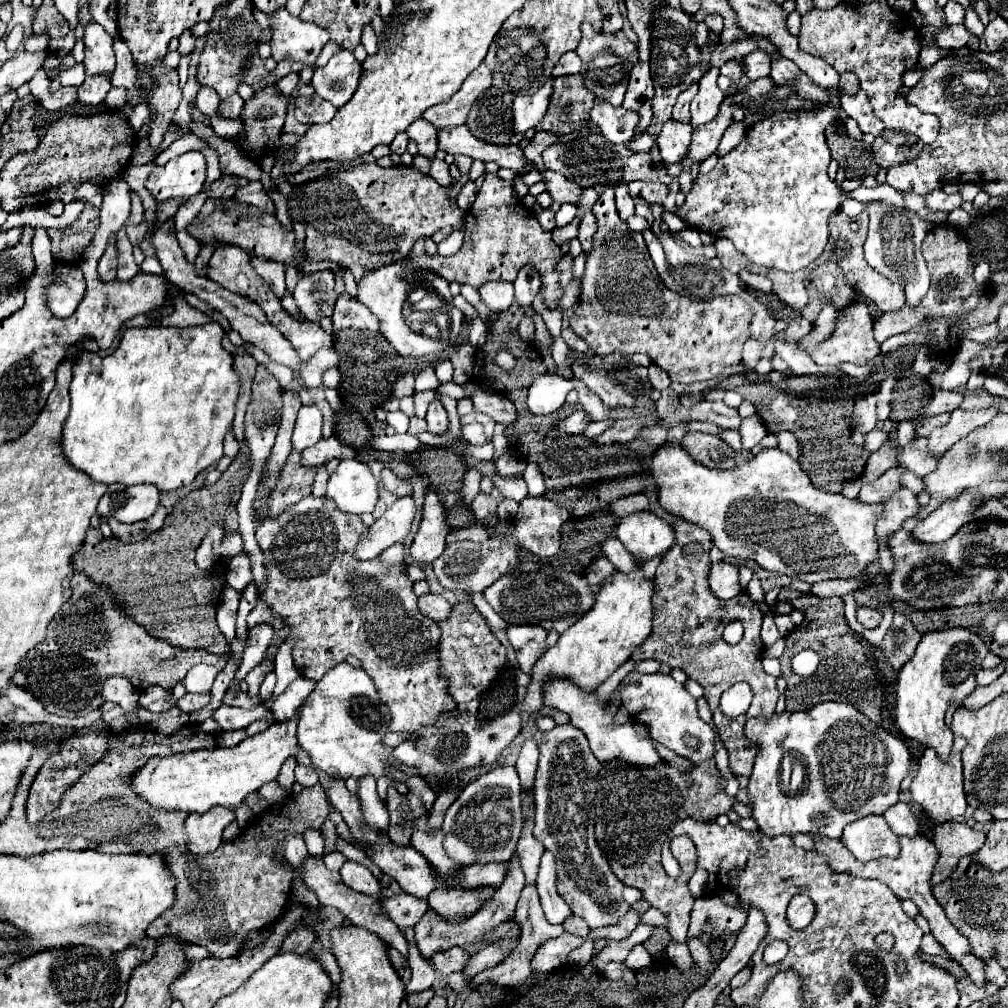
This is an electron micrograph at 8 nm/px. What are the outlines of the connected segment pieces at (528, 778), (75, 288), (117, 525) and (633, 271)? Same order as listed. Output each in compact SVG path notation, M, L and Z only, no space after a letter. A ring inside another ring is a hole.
M525 740L517 760L517 772L521 778L521 790L527 794L533 794L533 776L537 768L537 758L539 758L539 750L535 740Z
M71 268L65 280L55 280L47 290L47 302L57 318L71 316L85 296L85 278L81 268Z
M157 506L157 510L153 512L151 518L135 522L135 524L123 524L113 518L107 518L107 520L113 530L113 536L117 536L119 540L125 540L125 542L137 542L137 540L147 538L151 532L157 532L163 526L165 516L167 516L167 510L163 506Z
M611 190L601 194L601 198L593 206L593 212L597 216L597 234L581 282L583 292L575 314L571 316L571 328L575 330L575 334L579 334L599 356L607 356L611 352L647 354L655 360L657 366L669 372L671 382L703 382L721 374L723 368L739 364L743 344L749 340L749 324L753 318L751 306L739 296L717 296L709 302L691 300L669 290L661 282L653 266L643 236L639 232L631 232L627 222L623 222L617 216L615 198Z

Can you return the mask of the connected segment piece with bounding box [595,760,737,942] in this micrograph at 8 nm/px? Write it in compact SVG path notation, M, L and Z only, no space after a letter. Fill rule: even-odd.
M615 760L603 764L597 782L601 792L601 808L595 826L597 842L605 852L613 874L625 886L641 890L643 900L647 900L653 908L665 912L669 916L671 938L675 942L685 942L689 914L695 902L687 884L696 870L696 849L685 835L671 840L670 849L680 865L680 874L679 878L669 878L661 866L661 846L679 820L691 816L697 822L711 822L719 814L733 810L737 798L727 796L723 788L719 790L719 770L713 760L697 764L689 772L681 772L667 762L661 768L635 768ZM685 860L693 863L683 865Z

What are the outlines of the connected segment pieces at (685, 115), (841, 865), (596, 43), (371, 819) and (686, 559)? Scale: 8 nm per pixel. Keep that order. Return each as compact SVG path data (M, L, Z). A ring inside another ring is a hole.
M691 84L689 90L681 92L681 96L677 98L677 104L673 108L673 120L677 120L677 122L689 122L689 104L695 98L697 90L699 90L697 84Z
M903 836L903 838L899 838L899 842L901 842L901 856L899 858L879 858L879 860L869 860L869 862L859 862L845 848L845 844L841 840L815 838L815 848L817 848L817 854L823 854L823 856L829 858L829 864L831 864L831 868L835 868L835 872L849 872L849 874L859 876L859 878L875 878L879 882L885 882L893 890L893 894L897 898L909 898L909 900L913 900L917 904L919 912L927 918L927 922L931 926L931 934L947 950L947 954L967 970L967 974L971 976L971 980L975 982L975 986L985 986L987 984L985 962L973 954L973 950L969 946L969 940L961 932L957 932L957 928L945 916L945 910L941 908L941 904L933 898L931 876L933 876L933 868L935 868L937 856L939 856L937 848L925 836L917 836L917 838Z
M587 22L581 24L581 30L583 30L583 38L577 46L577 54L583 62L581 76L585 80L585 86L591 92L595 92L597 98L605 98L613 106L621 106L621 100L627 90L627 80L629 80L627 72L631 72L631 68L635 66L631 62L631 54L637 52L637 46L623 32L615 32L615 34L595 32L593 26Z
M363 776L359 780L359 794L357 796L359 796L361 804L363 804L363 814L365 814L367 824L377 828L377 830L387 832L387 828L389 828L389 812L387 812L387 808L383 806L383 802L377 796L373 776Z
M677 518L673 524L675 530L675 542L673 548L663 556L657 574L655 574L655 618L653 618L653 630L649 638L633 650L633 660L659 660L661 664L669 664L671 668L681 668L689 678L697 680L705 690L705 700L711 706L713 722L719 732L719 738L723 746L729 752L731 770L737 776L749 776L753 772L753 760L755 760L755 746L745 738L743 726L749 716L755 718L767 718L775 712L775 704L779 700L779 692L775 686L775 678L769 676L763 666L761 658L765 652L765 646L761 642L759 630L763 612L753 602L753 598L743 592L733 600L721 600L709 592L709 550L713 548L713 540L709 532L703 528ZM739 620L745 626L745 634L739 644L731 646L723 640L723 628ZM725 682L747 682L753 690L753 704L749 706L747 714L729 718L721 712L719 700L725 692Z

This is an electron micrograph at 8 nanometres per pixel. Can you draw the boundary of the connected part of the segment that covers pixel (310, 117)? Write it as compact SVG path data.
M314 94L311 98L297 98L295 100L295 118L303 124L325 124L335 116L337 108L329 101Z

